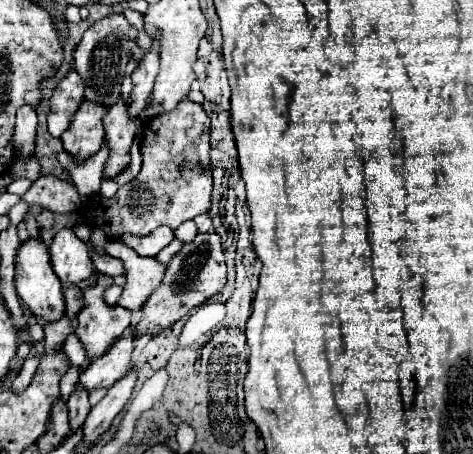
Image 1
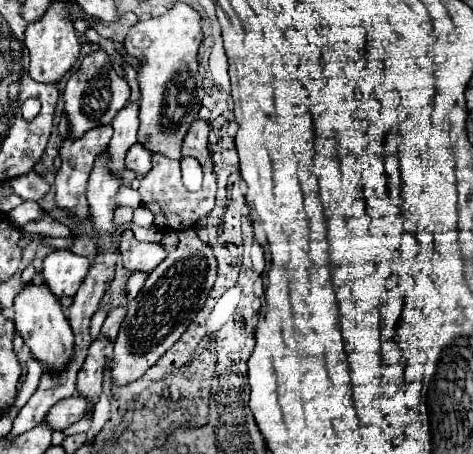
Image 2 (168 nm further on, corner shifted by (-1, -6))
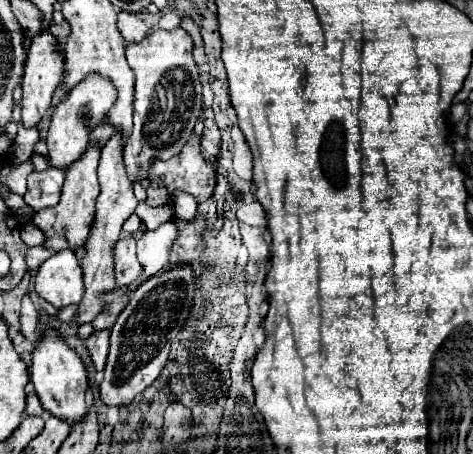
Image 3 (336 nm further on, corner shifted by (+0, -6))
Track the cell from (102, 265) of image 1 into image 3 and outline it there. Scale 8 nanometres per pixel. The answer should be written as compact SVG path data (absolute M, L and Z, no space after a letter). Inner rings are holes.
M91 146L77 162L73 162L65 170L65 184L61 192L61 200L53 208L39 210L33 216L33 224L43 230L45 234L45 248L51 250L77 250L77 246L85 244L89 230L95 220L95 200L99 196L99 182L97 182L97 164L99 164L99 150ZM81 240L81 242L79 242Z

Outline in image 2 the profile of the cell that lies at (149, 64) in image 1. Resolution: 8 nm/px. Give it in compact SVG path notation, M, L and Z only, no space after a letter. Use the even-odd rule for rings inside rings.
M130 102L128 106L124 106L114 118L112 126L114 126L114 136L108 144L112 160L110 168L124 178L124 184L130 184L134 180L134 174L124 166L124 156L138 136L138 102Z

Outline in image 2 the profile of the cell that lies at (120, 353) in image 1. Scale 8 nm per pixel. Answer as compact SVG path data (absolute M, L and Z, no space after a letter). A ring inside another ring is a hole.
M74 394L74 398L62 398L60 402L56 402L56 406L48 412L46 422L54 430L66 430L72 422L80 420L82 416L86 416L86 402L82 402L82 398Z

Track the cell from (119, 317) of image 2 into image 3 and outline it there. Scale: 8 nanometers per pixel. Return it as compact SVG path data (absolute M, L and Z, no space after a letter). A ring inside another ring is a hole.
M109 330L93 332L93 336L85 340L85 346L89 350L89 356L91 356L95 370L97 372L103 370L105 362L107 362L107 350L109 350Z

